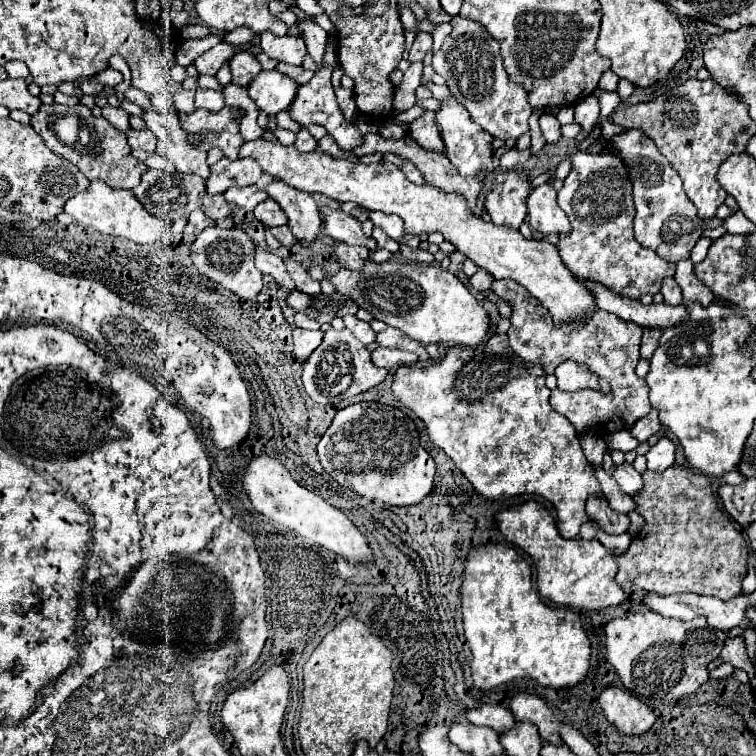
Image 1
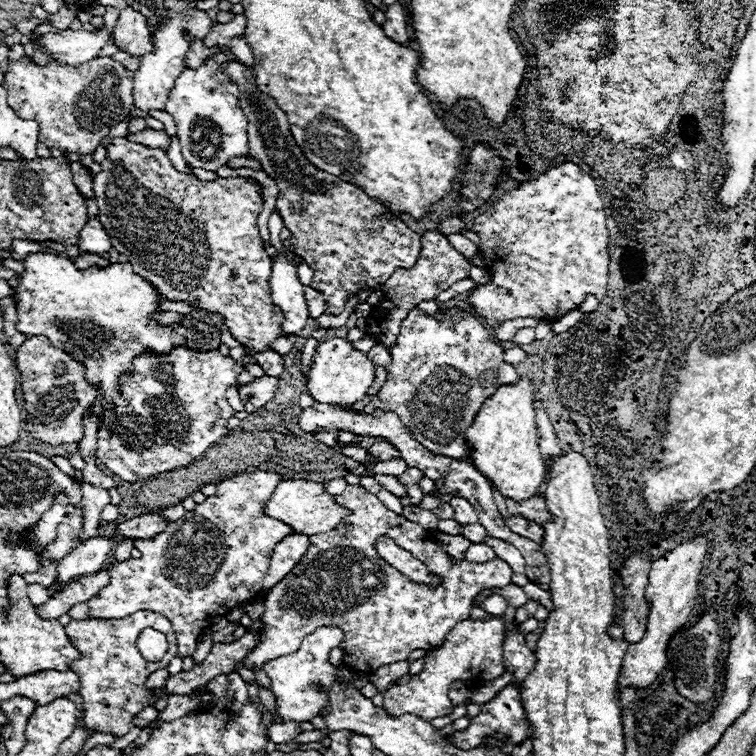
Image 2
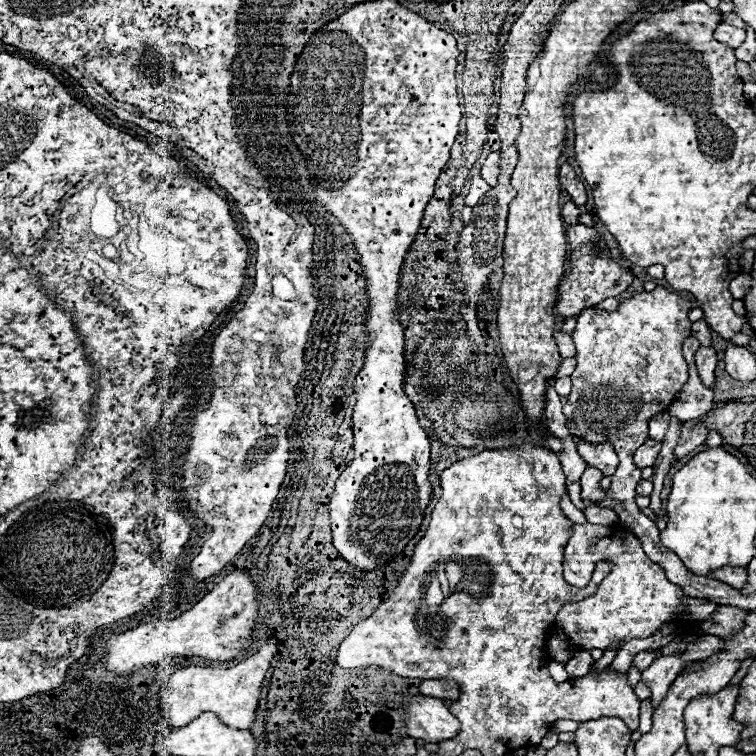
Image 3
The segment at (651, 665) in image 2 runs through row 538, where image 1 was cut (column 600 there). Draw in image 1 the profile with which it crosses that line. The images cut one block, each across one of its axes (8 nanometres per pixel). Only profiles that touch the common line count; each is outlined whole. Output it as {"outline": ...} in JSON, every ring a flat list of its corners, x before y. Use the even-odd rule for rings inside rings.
{"outline":[[608,686,600,692,598,704,604,710,606,718,624,734,644,734,654,724,654,712,628,690,618,686]]}

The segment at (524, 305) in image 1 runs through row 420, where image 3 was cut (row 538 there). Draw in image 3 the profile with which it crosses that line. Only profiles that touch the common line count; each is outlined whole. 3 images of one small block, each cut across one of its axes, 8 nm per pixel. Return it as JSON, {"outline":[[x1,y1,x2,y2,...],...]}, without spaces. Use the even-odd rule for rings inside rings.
{"outline":[[590,522,574,524,572,536,564,548,564,580,568,584,586,586,594,566,602,560,610,560,612,568,598,586,598,592,580,602,564,604,556,616,556,624,574,646,580,646,582,650,604,650,612,640,620,640,620,644,624,644,632,638,648,638,666,622,678,620,678,612,682,610,680,600,684,598,682,590,666,580,660,566,650,562,632,532,622,526,604,528]]}

